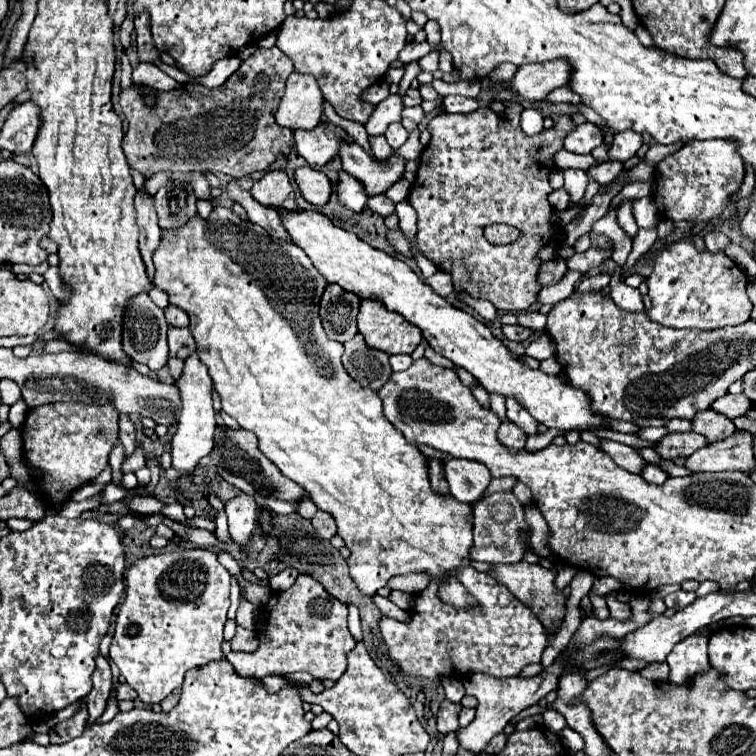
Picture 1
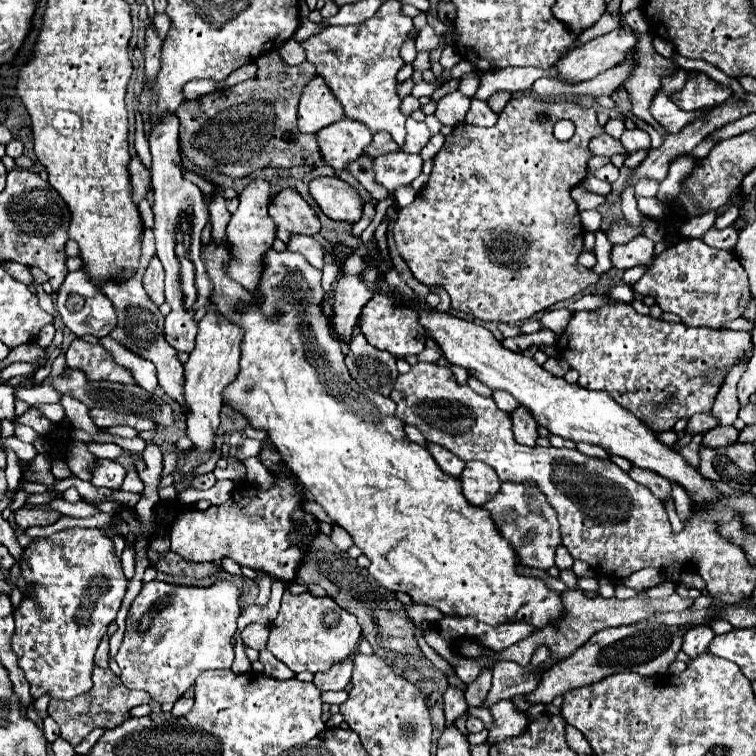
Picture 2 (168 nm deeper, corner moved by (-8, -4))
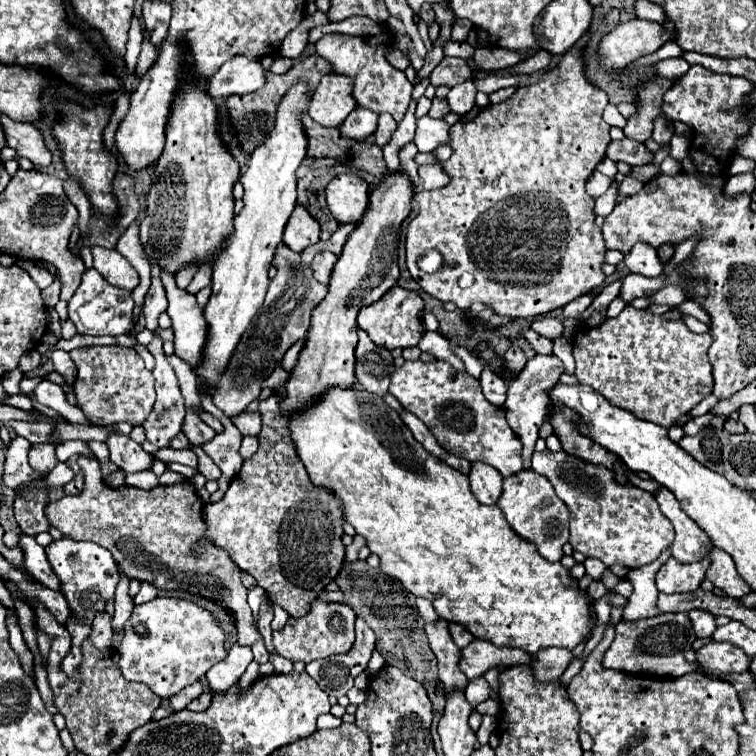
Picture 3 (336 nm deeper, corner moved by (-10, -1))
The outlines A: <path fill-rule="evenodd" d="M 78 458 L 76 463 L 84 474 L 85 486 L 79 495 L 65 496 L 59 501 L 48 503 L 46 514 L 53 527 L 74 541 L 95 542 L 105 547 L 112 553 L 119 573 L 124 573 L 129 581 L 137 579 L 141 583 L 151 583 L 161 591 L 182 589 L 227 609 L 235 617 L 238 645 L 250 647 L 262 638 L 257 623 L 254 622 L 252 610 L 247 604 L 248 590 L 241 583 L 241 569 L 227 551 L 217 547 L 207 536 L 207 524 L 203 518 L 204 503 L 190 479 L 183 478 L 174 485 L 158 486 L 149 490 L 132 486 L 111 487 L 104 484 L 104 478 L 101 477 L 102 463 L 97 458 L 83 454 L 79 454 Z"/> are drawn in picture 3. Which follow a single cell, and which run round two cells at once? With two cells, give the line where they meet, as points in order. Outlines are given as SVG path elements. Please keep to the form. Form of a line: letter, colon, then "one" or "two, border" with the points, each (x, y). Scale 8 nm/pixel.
A: one

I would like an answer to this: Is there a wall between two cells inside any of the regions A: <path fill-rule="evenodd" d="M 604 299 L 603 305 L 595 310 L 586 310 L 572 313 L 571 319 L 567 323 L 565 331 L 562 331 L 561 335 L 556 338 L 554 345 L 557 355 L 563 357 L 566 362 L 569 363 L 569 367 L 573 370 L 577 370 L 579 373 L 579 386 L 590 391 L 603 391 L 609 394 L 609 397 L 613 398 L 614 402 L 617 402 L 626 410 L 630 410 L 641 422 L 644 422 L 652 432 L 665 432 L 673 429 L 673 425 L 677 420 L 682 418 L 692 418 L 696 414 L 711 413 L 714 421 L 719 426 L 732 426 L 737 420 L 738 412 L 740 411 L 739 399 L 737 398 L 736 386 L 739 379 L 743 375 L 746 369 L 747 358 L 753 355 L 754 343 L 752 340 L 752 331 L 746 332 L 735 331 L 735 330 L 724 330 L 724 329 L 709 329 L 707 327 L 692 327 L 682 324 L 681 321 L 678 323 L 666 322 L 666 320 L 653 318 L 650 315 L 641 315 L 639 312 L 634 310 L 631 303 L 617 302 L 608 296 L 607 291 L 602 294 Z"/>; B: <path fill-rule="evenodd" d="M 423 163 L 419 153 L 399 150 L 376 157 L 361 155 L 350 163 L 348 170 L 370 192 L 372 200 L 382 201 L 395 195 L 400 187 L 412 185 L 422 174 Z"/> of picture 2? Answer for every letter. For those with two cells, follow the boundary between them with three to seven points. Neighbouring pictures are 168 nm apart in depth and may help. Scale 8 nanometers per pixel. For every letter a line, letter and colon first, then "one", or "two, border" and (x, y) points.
A: two, border (745, 363), (735, 364), (727, 372), (723, 384), (714, 397), (710, 412)
B: two, border (372, 157), (373, 179), (390, 194)

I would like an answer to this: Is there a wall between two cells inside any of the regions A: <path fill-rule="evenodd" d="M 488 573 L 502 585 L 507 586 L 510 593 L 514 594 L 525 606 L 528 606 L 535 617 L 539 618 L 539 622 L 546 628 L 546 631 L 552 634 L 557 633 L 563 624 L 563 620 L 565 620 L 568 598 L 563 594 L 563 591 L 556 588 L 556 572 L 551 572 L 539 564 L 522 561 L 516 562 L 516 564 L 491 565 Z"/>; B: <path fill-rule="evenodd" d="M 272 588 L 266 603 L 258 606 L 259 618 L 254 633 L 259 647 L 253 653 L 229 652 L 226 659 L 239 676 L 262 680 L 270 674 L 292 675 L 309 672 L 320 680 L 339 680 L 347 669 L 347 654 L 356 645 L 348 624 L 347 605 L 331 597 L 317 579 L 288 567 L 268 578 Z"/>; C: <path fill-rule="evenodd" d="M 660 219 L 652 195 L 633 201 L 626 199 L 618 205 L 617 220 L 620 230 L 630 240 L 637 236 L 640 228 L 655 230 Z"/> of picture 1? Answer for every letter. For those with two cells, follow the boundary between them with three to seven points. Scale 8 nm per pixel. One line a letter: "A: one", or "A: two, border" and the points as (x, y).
A: one
B: two, border (300, 574), (285, 589), (272, 591)
C: two, border (632, 201), (632, 215), (640, 227)

